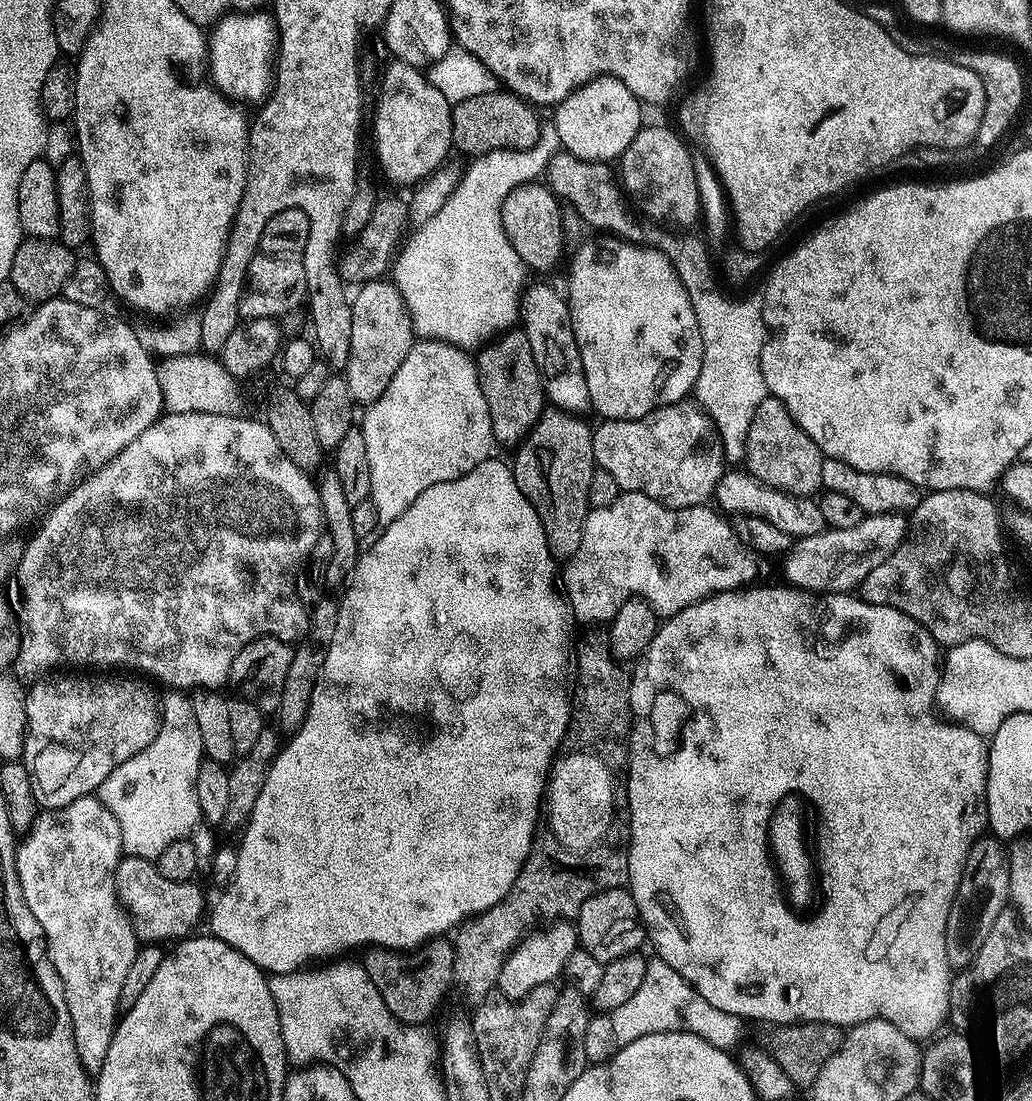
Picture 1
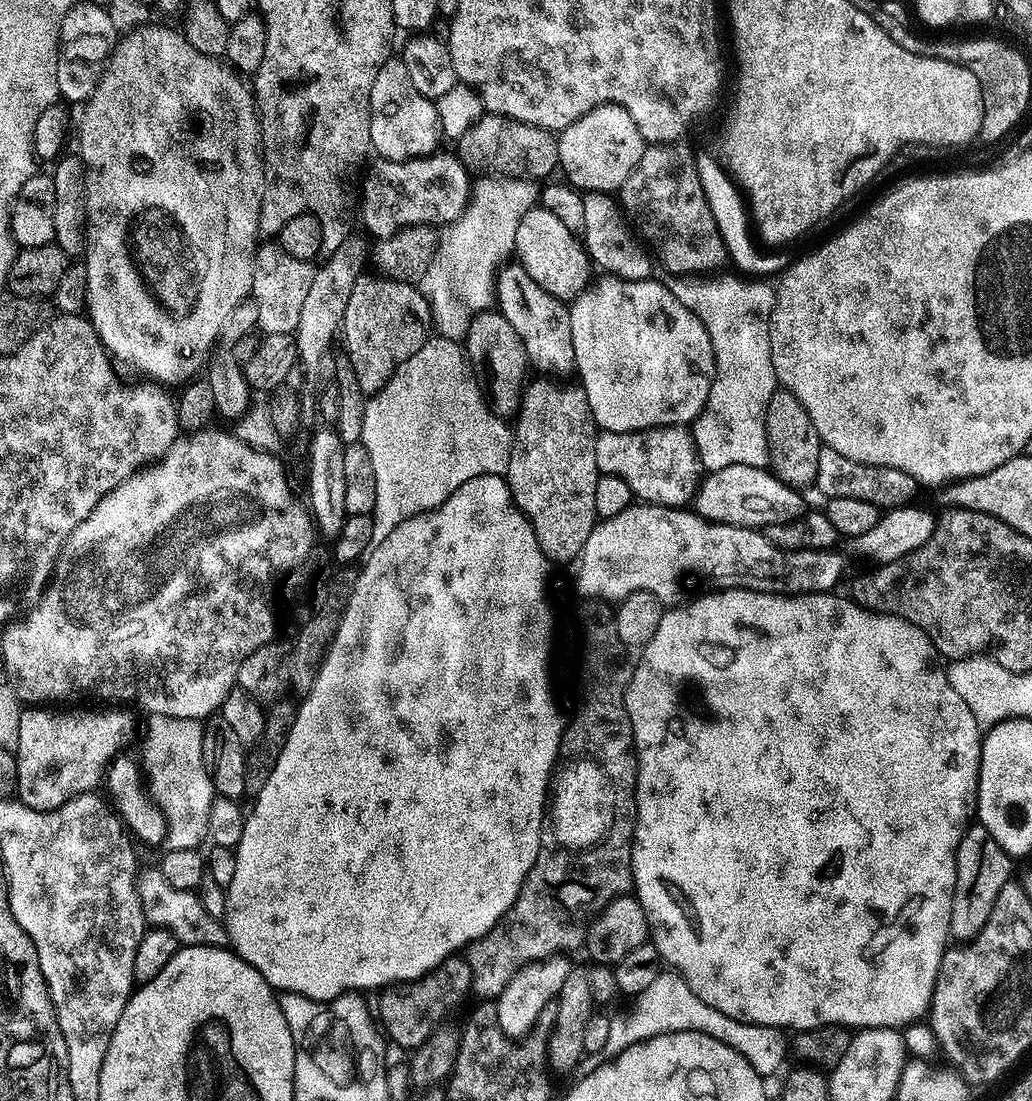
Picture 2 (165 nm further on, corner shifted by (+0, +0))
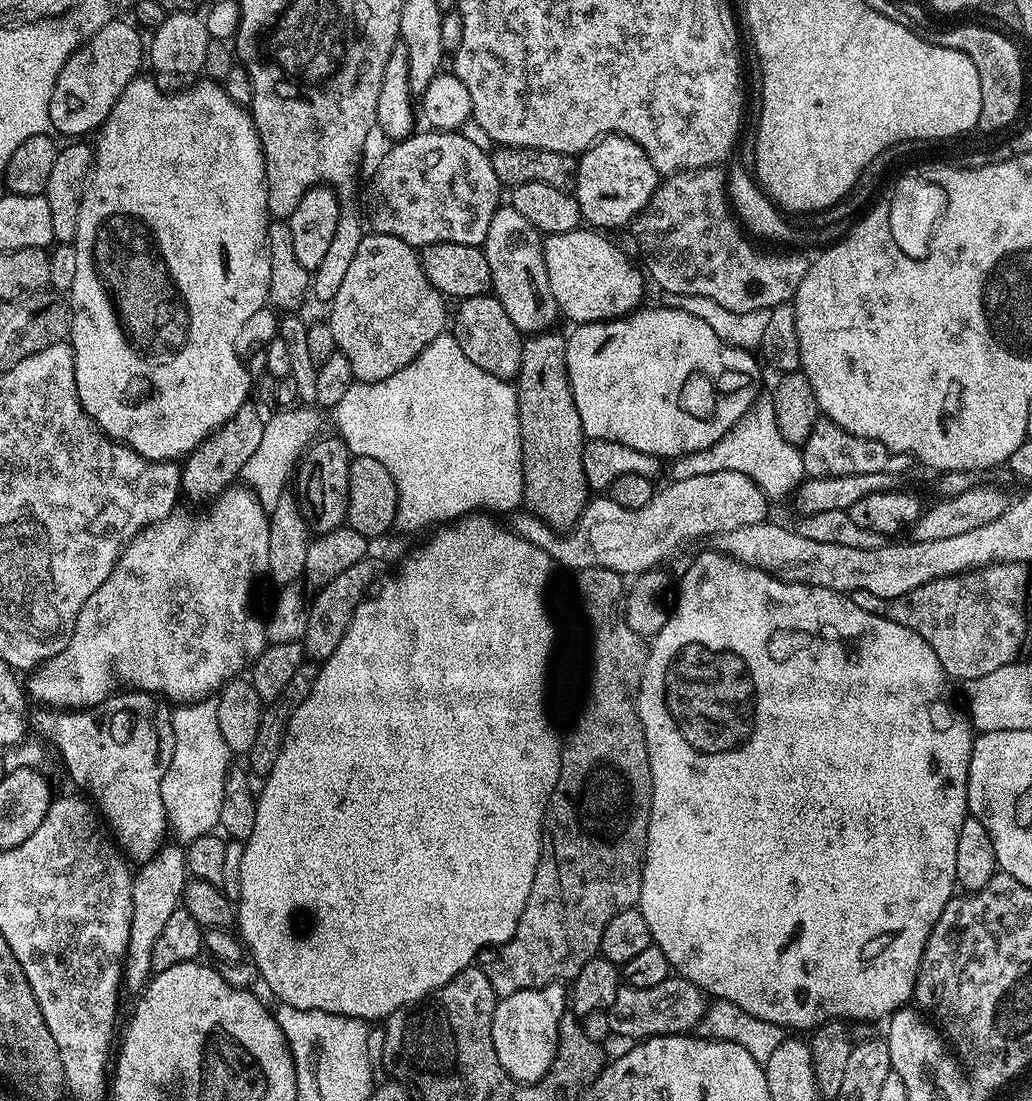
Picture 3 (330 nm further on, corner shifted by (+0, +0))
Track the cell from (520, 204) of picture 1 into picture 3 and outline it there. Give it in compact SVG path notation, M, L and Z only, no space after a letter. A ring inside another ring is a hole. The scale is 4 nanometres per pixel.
M581 226L566 234L543 237L550 294L554 294L561 313L568 315L573 325L619 320L645 303L645 273L639 267L636 269L631 258L604 236L607 235L603 231Z

